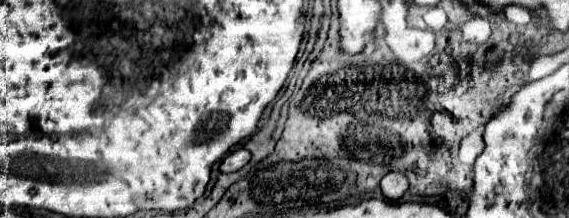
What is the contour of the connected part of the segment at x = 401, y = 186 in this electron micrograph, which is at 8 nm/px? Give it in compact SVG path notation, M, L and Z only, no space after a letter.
M390 172L382 178L382 194L392 200L398 202L404 194L408 192L408 178L400 172Z

